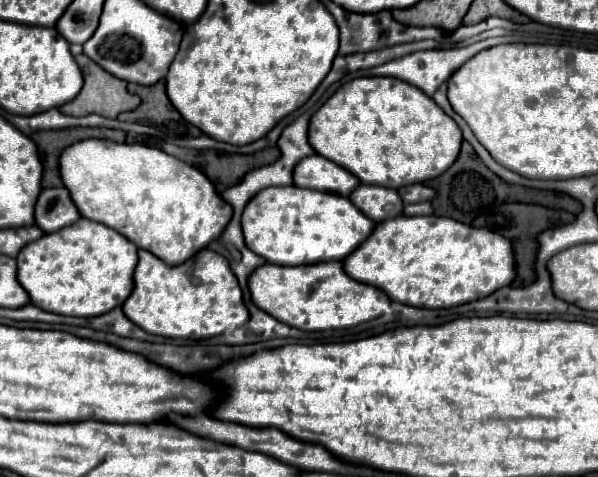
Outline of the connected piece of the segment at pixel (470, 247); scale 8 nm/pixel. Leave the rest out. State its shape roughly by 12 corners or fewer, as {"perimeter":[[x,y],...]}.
{"perimeter":[[394,217],[344,259],[392,301],[450,309],[516,277],[512,241]]}

